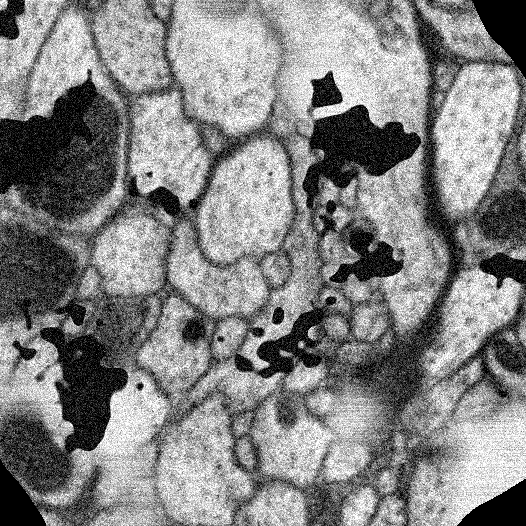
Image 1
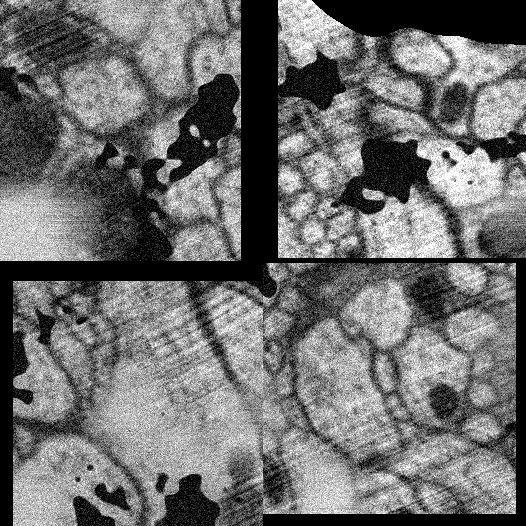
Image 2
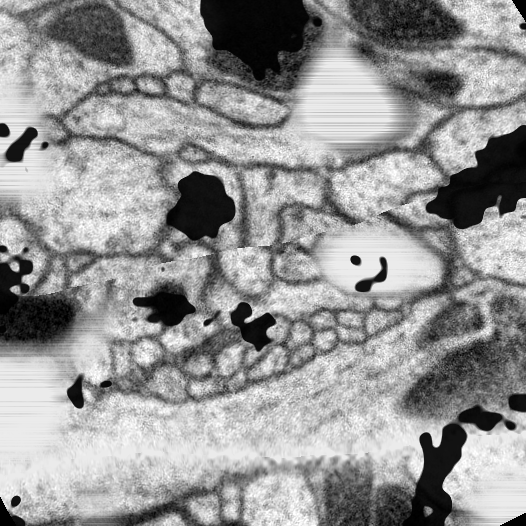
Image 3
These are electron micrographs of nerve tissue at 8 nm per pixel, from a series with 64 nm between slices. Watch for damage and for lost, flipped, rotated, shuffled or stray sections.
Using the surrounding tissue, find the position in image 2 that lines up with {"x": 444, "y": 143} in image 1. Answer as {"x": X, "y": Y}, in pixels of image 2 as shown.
{"x": 228, "y": 350}

